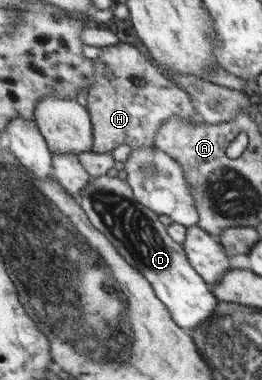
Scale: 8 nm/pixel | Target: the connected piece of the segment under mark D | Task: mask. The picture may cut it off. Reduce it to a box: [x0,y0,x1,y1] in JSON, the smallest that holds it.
[77,174,216,329]

